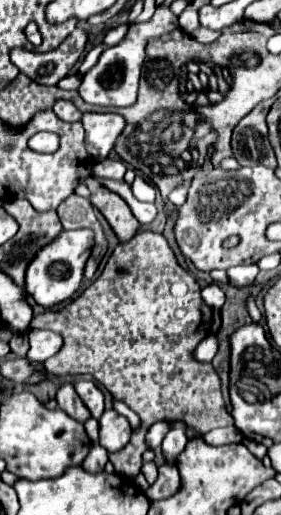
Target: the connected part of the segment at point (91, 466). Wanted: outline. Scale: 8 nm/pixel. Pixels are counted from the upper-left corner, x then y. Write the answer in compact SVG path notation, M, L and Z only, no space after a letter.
M96 443L96 445L92 445L90 453L86 455L82 467L90 473L98 473L98 471L104 471L106 463L108 463L108 453L106 453L106 449L102 449L102 445Z

